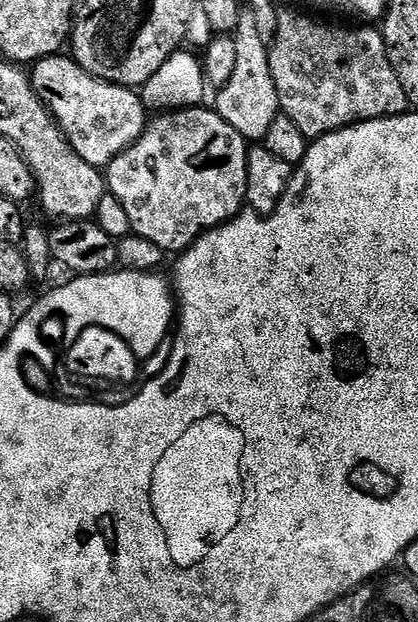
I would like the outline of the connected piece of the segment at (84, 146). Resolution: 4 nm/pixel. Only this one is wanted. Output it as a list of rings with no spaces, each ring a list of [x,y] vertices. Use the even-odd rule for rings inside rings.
[[[59,53],[38,60],[29,72],[30,83],[40,101],[54,115],[70,147],[76,149],[88,165],[105,169],[144,134],[148,110],[137,90],[93,79],[73,58],[64,56]]]

